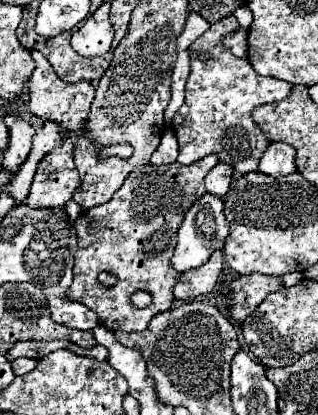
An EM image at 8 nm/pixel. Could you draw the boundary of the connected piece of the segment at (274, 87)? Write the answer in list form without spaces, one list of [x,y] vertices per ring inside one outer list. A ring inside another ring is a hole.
[[[225,16],[221,22],[211,24],[211,28],[201,34],[189,48],[191,54],[191,72],[187,78],[185,104],[173,118],[173,130],[179,140],[179,162],[191,164],[199,158],[215,152],[221,162],[233,166],[239,174],[257,170],[263,152],[269,146],[269,138],[253,122],[251,112],[259,104],[279,102],[291,94],[293,84],[255,74],[247,58],[235,58],[223,50],[221,38],[227,30],[239,28],[237,18]],[[201,52],[211,54],[209,60],[201,58]]]

